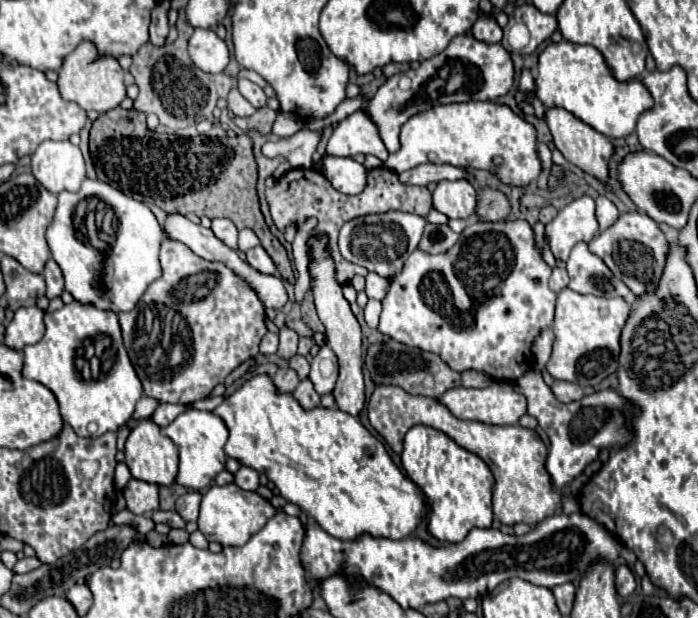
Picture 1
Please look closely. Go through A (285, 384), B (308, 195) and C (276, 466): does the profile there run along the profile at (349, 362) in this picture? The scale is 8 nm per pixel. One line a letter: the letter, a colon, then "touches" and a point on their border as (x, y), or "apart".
A: apart
B: touches (330, 254)
C: touches (346, 411)

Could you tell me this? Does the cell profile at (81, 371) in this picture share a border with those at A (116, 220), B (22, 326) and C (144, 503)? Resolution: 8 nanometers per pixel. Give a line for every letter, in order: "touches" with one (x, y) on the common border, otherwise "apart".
A: touches (96, 307)
B: touches (43, 334)
C: apart

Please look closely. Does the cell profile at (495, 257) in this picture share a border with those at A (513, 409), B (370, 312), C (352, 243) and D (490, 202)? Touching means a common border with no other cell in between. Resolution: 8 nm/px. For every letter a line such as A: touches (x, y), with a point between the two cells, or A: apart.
A: touches (502, 382)
B: touches (379, 314)
C: touches (403, 264)
D: touches (492, 221)

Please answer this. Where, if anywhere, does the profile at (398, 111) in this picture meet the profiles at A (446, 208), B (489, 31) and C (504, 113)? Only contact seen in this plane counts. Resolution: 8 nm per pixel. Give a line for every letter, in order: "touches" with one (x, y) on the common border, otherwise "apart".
A: apart
B: touches (482, 41)
C: touches (432, 107)

